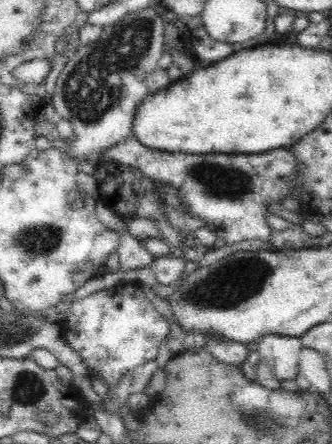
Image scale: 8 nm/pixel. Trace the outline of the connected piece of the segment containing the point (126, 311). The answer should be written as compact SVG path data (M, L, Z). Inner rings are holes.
M129 281L119 283L115 287L97 290L81 300L73 301L66 312L67 318L62 320L62 333L70 348L79 354L83 365L89 374L97 374L108 387L107 390L115 388L123 376L139 368L141 364L156 359L162 340L169 338L170 327L167 320L157 312L153 304L143 293L139 282Z

